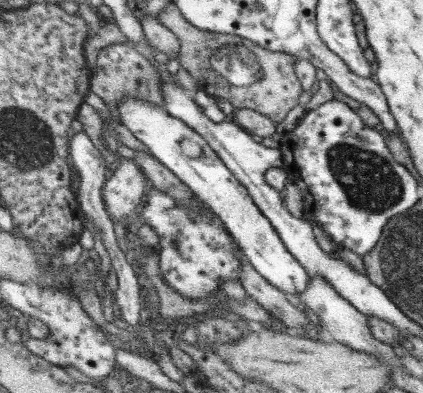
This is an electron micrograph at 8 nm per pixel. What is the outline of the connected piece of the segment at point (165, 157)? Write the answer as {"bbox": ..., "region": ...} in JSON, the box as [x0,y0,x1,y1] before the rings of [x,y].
{"bbox":[119,98,311,297],"region":[[[128,98],[121,103],[119,116],[133,135],[141,141],[157,159],[172,173],[181,178],[192,190],[194,195],[203,199],[213,213],[219,215],[235,237],[243,254],[255,266],[255,269],[273,285],[279,287],[289,296],[298,297],[307,289],[311,277],[297,257],[289,251],[280,232],[265,217],[247,188],[228,169],[220,155],[212,148],[200,133],[177,116],[171,115],[165,107],[148,103],[147,100]]]}

